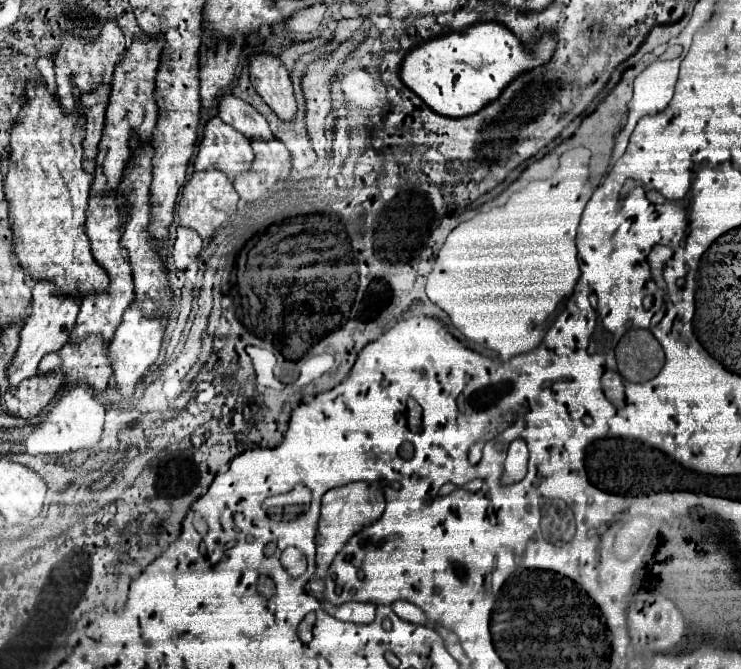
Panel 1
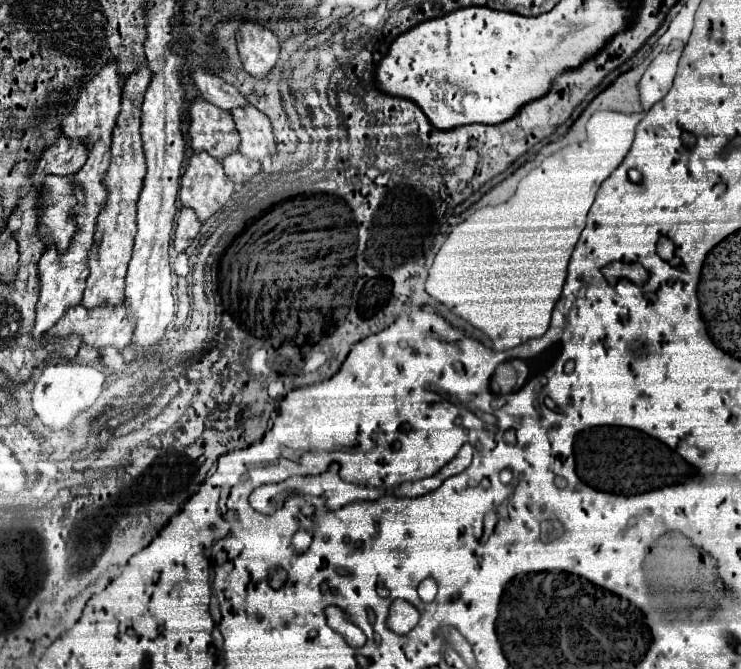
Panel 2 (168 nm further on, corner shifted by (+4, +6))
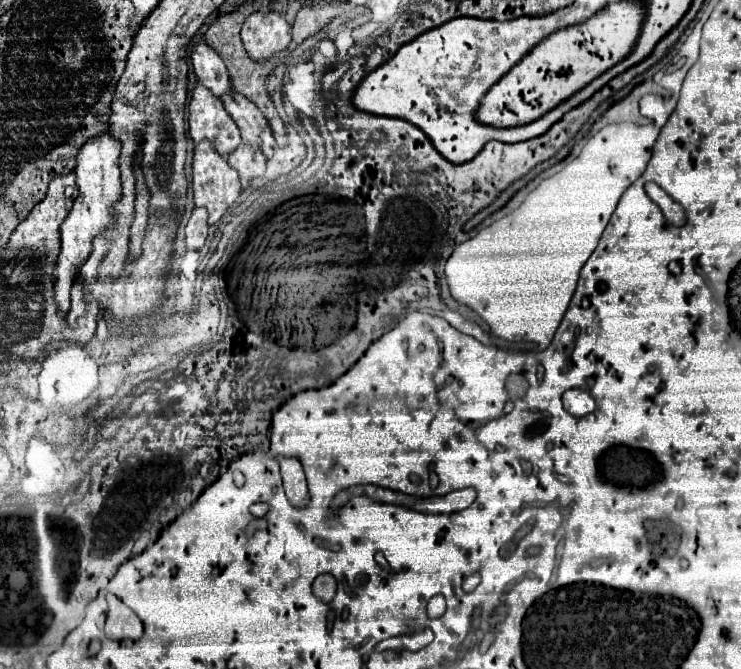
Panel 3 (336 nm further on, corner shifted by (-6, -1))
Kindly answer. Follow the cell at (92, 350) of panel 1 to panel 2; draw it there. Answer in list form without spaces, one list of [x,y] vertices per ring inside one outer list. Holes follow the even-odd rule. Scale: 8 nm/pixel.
[[[125,301],[117,305],[117,309],[85,309],[79,303],[49,329],[45,339],[51,341],[57,335],[65,337],[71,333],[81,333],[83,343],[97,351],[105,347],[125,349],[131,343],[133,321],[129,321],[129,313],[125,313]]]

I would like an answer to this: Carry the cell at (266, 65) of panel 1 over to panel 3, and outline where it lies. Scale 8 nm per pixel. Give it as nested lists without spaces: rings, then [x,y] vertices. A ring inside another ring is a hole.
[[[255,12],[245,20],[241,28],[241,40],[251,60],[265,62],[289,46],[291,28],[285,18],[275,12]]]

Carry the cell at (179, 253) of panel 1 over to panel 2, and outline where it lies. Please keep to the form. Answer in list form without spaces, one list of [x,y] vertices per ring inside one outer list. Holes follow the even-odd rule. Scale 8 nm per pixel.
[[[181,207],[179,211],[179,219],[177,219],[177,225],[175,225],[175,237],[173,237],[173,245],[175,245],[175,251],[185,251],[193,239],[197,237],[201,229],[201,223],[197,219],[197,215],[193,213],[193,209],[189,207]]]

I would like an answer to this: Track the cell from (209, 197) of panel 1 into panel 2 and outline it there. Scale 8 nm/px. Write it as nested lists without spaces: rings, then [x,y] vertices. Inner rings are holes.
[[[193,153],[181,177],[181,203],[195,209],[199,221],[207,221],[227,203],[231,193],[233,181],[225,175],[223,165],[209,153]]]

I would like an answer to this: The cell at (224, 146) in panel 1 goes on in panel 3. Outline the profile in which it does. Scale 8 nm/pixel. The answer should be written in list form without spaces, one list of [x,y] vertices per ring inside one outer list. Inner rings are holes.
[[[197,86],[189,104],[189,134],[195,144],[207,140],[221,156],[229,156],[239,144],[239,128],[227,114],[223,102],[207,88]]]

